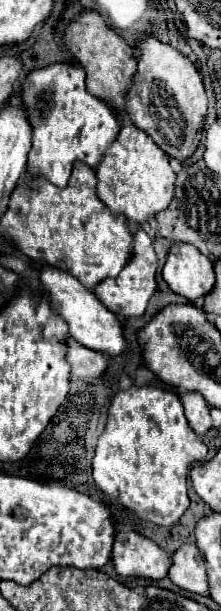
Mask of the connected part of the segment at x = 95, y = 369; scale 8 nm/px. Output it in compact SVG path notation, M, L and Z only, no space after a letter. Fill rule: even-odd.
M69 338L65 346L67 346L67 362L71 364L73 378L87 380L87 378L95 378L105 372L107 358L101 352L89 350L73 338Z

